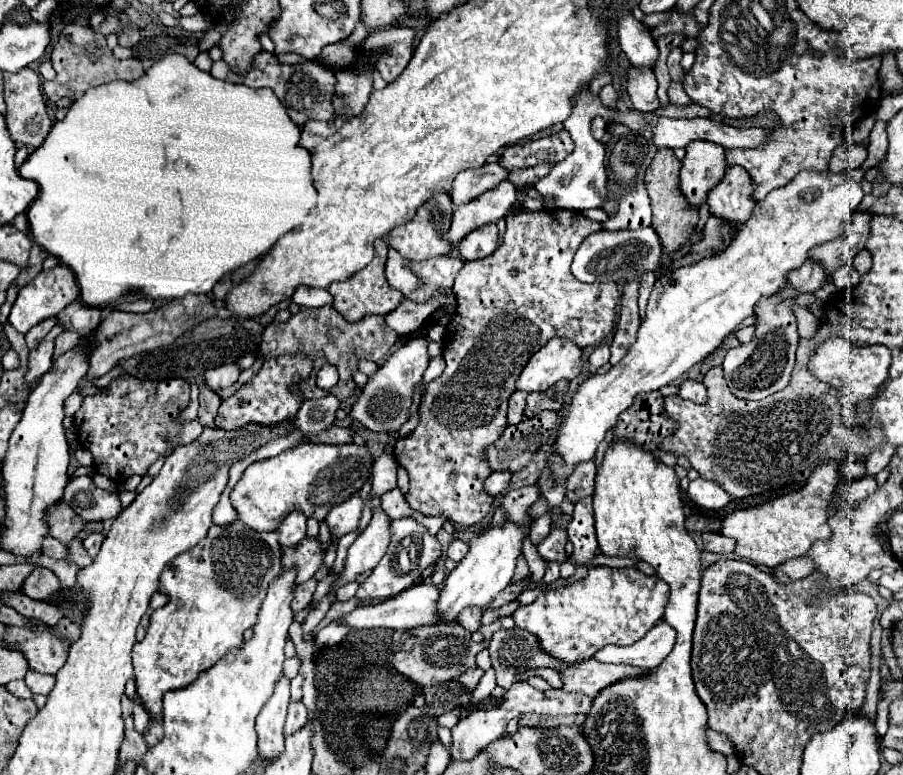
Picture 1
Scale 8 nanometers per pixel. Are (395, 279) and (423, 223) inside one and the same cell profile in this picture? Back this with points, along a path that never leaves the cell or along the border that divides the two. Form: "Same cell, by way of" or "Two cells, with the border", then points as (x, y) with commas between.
Two cells, with the border (389, 246), (394, 246), (394, 249), (404, 259), (412, 263), (421, 263), (431, 258), (454, 254)

